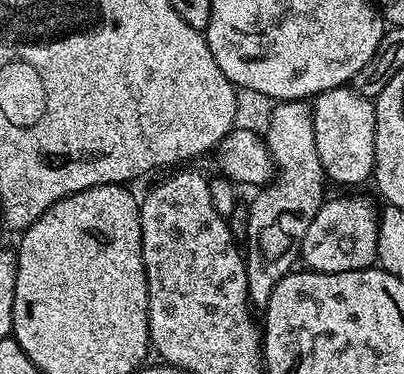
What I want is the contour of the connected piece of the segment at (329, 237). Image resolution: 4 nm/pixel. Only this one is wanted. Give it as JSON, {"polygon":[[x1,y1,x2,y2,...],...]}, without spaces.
{"polygon":[[329,197,321,206,318,216,310,220,306,236,298,247,304,257,303,265,323,274,367,270,376,262,378,248,378,214,364,198]]}

